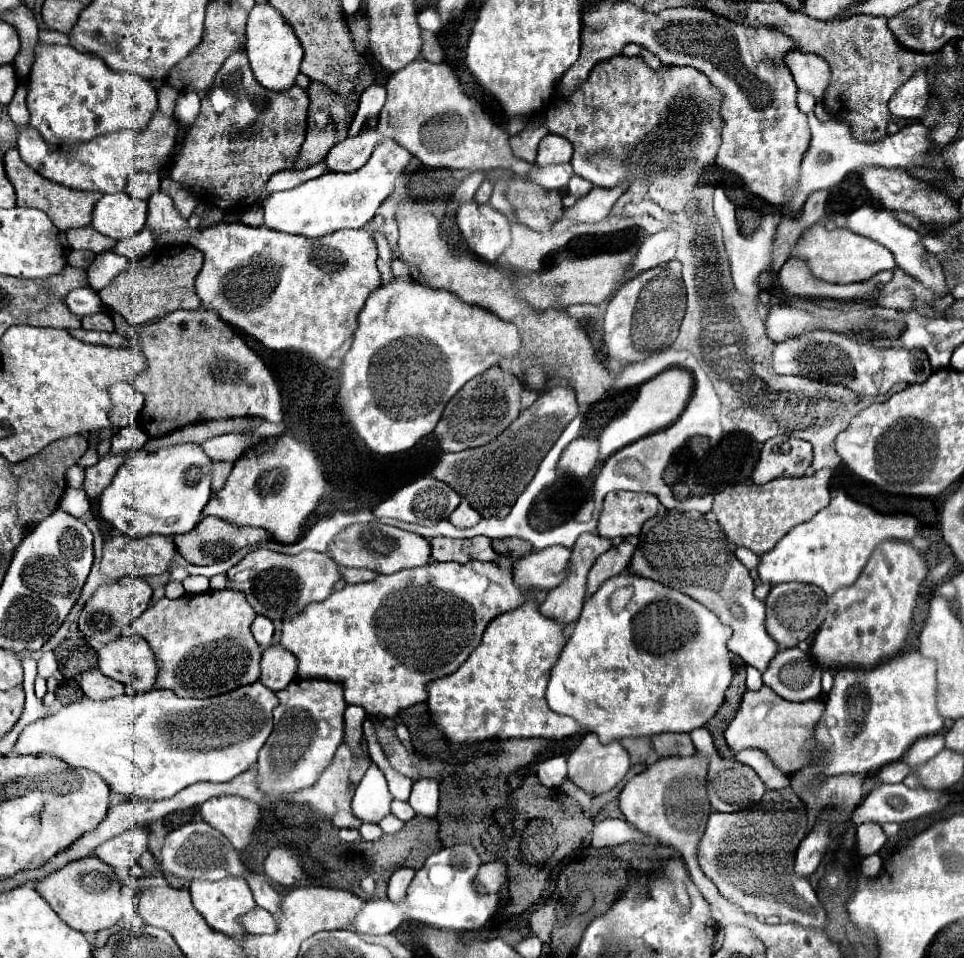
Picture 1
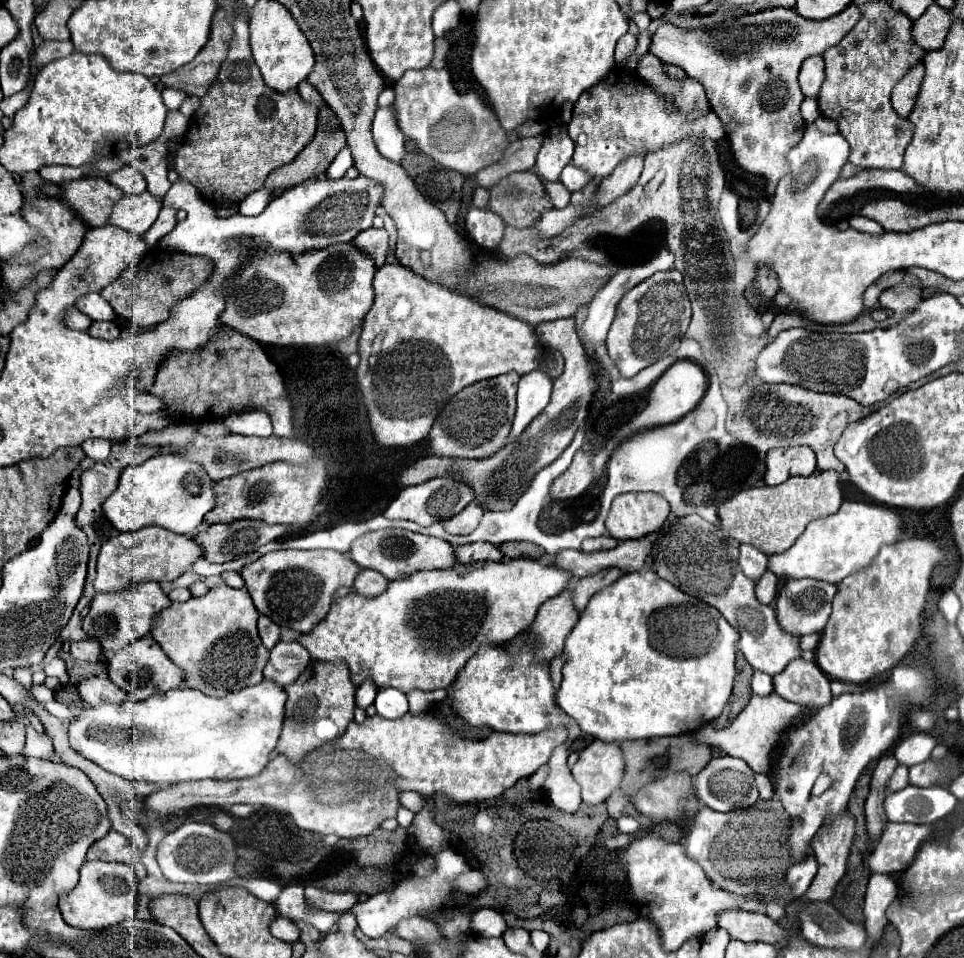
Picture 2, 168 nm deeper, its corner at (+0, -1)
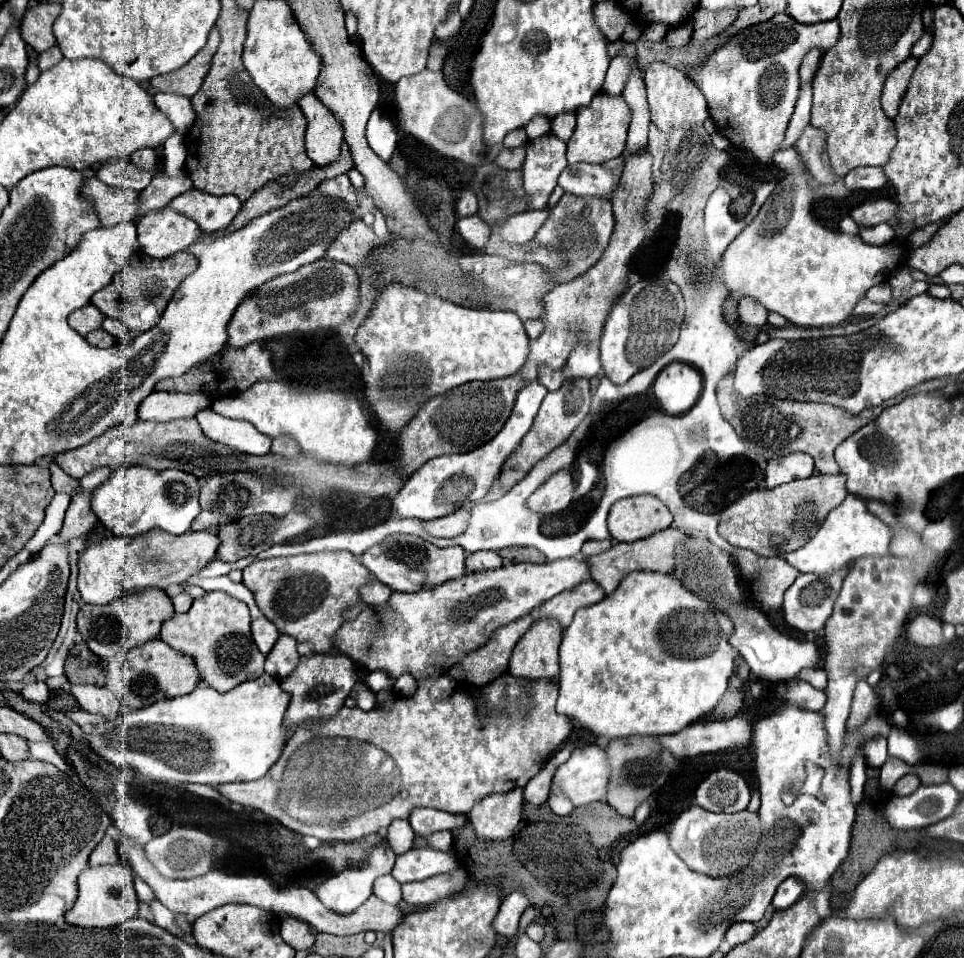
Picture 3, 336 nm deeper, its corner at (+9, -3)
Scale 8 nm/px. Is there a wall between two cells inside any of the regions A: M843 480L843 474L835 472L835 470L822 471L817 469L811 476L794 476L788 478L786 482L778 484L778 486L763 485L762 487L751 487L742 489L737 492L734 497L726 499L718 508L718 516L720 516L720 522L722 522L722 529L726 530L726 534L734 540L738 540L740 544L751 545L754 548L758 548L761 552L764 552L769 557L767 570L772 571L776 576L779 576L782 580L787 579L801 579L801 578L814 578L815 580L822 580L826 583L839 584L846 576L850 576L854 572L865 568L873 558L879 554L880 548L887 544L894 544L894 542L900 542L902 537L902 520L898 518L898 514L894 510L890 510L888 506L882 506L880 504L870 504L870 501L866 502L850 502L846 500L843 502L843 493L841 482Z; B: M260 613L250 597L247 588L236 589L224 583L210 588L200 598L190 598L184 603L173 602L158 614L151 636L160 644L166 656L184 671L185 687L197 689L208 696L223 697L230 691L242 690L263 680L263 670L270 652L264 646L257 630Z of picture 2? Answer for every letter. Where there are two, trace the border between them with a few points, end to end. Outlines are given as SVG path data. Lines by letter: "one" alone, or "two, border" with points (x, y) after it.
A: two, border (842, 504), (834, 513), (813, 519), (788, 549), (780, 553), (774, 553), (769, 557)
B: one

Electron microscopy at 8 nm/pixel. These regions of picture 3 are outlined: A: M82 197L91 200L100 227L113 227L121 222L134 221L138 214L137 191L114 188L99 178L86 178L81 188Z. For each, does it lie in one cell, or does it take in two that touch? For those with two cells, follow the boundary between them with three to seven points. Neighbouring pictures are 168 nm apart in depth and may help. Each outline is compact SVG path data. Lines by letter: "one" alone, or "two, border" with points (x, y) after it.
A: one

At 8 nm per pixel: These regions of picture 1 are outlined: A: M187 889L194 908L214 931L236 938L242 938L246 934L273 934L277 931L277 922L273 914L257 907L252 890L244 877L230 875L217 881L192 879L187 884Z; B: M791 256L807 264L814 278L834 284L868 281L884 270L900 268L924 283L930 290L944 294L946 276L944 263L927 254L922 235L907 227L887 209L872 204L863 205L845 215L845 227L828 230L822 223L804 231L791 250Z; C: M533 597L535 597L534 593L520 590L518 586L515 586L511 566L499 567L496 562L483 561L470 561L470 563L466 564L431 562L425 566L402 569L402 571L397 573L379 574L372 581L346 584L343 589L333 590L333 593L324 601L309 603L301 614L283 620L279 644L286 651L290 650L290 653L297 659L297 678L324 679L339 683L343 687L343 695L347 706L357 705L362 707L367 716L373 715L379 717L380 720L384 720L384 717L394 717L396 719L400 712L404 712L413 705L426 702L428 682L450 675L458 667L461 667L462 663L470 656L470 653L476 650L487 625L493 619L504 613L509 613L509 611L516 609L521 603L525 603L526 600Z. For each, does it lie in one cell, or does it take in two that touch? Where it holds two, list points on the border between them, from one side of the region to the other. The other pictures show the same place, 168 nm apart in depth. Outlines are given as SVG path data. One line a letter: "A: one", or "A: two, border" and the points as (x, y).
A: two, border (256, 905), (238, 919), (241, 927), (247, 933)
B: two, border (844, 227), (883, 244), (893, 254), (897, 267)
C: one

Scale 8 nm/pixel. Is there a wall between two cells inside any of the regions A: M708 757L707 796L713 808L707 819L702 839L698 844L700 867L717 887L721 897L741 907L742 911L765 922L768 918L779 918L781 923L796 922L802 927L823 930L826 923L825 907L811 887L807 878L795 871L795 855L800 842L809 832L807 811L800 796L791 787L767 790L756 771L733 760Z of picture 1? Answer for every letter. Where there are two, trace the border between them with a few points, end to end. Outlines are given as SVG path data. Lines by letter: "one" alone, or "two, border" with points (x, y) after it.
A: two, border (766, 789), (761, 799), (749, 807), (733, 812), (714, 811)

